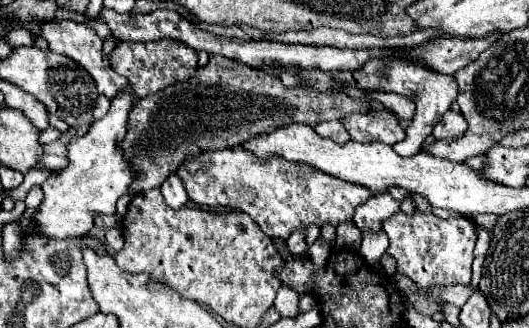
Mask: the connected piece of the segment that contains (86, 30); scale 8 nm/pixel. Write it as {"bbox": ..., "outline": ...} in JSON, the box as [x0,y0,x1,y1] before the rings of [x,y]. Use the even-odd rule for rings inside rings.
{"bbox":[41,20,129,98],"outline":[[[75,20],[45,22],[45,24],[41,26],[41,36],[47,40],[47,44],[49,44],[49,48],[51,48],[53,52],[65,54],[65,56],[73,58],[75,62],[79,62],[79,64],[93,76],[93,80],[95,80],[95,84],[97,84],[97,90],[99,90],[101,94],[113,98],[119,90],[123,90],[123,88],[129,84],[127,78],[119,76],[119,74],[111,68],[107,56],[103,54],[103,40],[101,40],[101,38],[95,34],[95,30],[91,30],[87,24],[81,24],[81,22],[75,22]]]}

